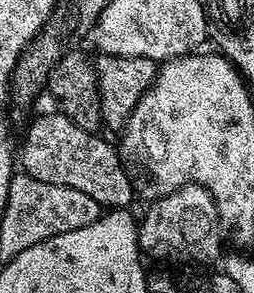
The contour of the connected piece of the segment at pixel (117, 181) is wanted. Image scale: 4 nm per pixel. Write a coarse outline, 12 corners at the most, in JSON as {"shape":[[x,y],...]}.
{"shape":[[67,115],[31,121],[21,170],[129,208],[113,145]]}

